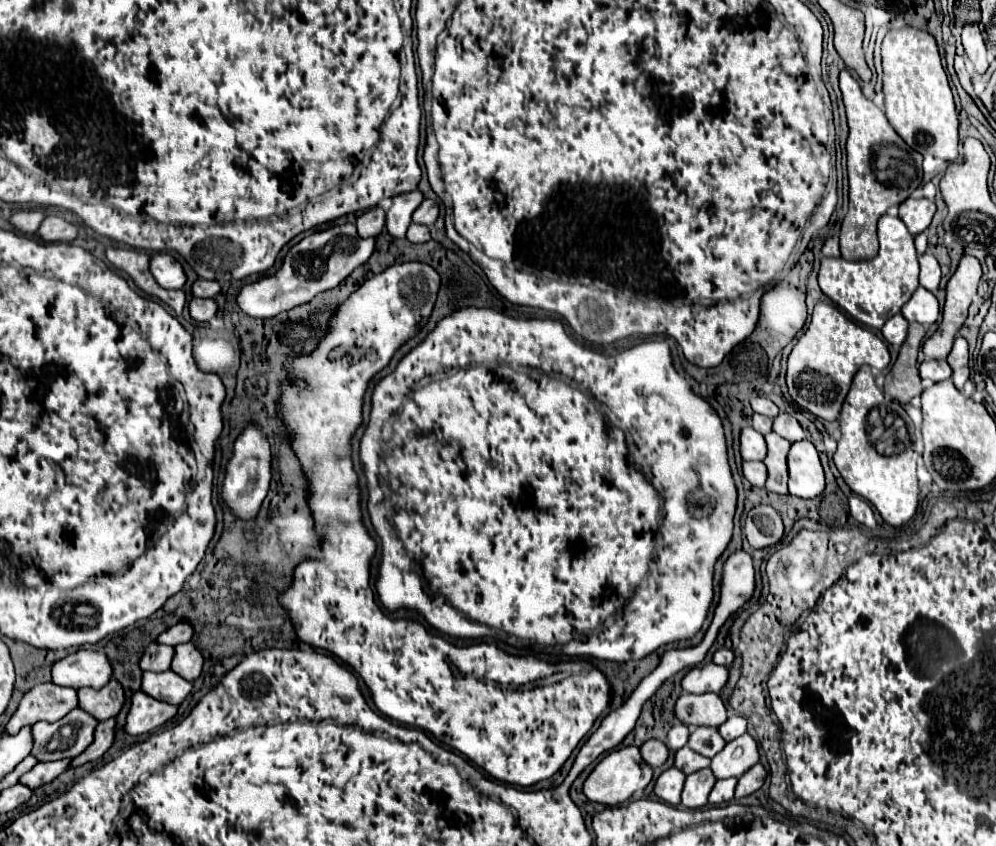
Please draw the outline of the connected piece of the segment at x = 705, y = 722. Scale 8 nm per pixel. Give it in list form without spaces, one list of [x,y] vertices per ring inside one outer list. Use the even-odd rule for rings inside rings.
[[[683,694],[675,704],[677,720],[687,726],[719,728],[727,718],[727,706],[719,694]]]

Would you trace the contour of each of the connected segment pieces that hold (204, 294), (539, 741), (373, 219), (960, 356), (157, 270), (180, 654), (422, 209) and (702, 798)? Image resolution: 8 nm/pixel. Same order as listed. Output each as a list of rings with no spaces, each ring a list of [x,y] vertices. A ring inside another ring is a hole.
[[[199,278],[193,284],[193,296],[197,296],[197,298],[215,298],[219,292],[221,292],[221,284],[217,280]]]
[[[425,262],[389,266],[385,272],[365,280],[361,288],[337,308],[329,322],[329,334],[319,342],[311,356],[285,360],[293,386],[283,384],[279,413],[289,426],[293,450],[303,464],[303,472],[311,480],[309,506],[319,524],[323,554],[321,560],[307,560],[295,568],[293,584],[279,596],[279,602],[287,608],[297,628],[297,636],[303,642],[329,650],[361,674],[373,694],[375,706],[387,718],[403,726],[431,732],[437,742],[457,750],[469,762],[501,782],[531,786],[539,780],[551,778],[563,766],[607,708],[609,684],[605,676],[589,662],[547,664],[533,656],[509,656],[493,644],[453,646],[439,634],[429,634],[419,622],[389,618],[375,604],[369,586],[369,564],[375,554],[375,542],[361,524],[357,474],[349,460],[349,440],[361,424],[361,404],[367,382],[381,372],[395,350],[415,336],[429,320],[439,286],[439,272]]]
[[[375,206],[357,218],[357,232],[363,238],[379,236],[383,228],[385,228],[385,210],[381,206]]]
[[[963,336],[955,338],[953,350],[947,356],[949,366],[953,368],[953,382],[957,386],[957,390],[963,390],[963,384],[969,380],[969,344]]]
[[[153,254],[151,270],[157,282],[165,288],[183,288],[187,282],[183,266],[171,254]]]
[[[193,642],[189,644],[179,644],[175,646],[175,658],[173,658],[173,670],[177,674],[181,674],[187,680],[195,680],[199,678],[201,670],[203,670],[203,654],[197,650],[197,646]]]
[[[425,200],[421,202],[421,206],[417,208],[417,212],[413,214],[413,222],[419,222],[419,224],[425,224],[425,226],[431,226],[439,216],[439,204],[435,200]]]
[[[703,768],[703,770],[697,770],[697,772],[689,774],[687,782],[685,782],[685,788],[683,788],[683,806],[705,808],[715,782],[717,782],[717,778],[711,772],[711,768]]]

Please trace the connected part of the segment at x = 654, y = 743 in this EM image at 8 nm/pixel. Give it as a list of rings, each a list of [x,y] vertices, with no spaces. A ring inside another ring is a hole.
[[[647,740],[643,746],[641,746],[641,754],[645,758],[645,762],[651,766],[651,768],[657,768],[657,766],[663,766],[669,758],[669,748],[665,742],[661,740]]]

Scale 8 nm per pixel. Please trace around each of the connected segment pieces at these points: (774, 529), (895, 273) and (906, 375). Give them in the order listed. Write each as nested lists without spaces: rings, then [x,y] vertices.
[[[755,506],[745,520],[743,532],[753,548],[769,548],[783,538],[785,528],[777,510],[771,506]]]
[[[885,214],[879,220],[879,254],[871,260],[847,262],[843,258],[823,258],[819,270],[819,286],[841,310],[869,328],[881,328],[891,316],[901,312],[901,306],[913,296],[919,286],[919,262],[913,236],[895,214]]]
[[[909,324],[909,334],[901,346],[899,358],[885,376],[885,392],[899,404],[907,404],[911,402],[911,398],[923,392],[917,370],[917,354],[923,338],[925,338],[925,326]]]

